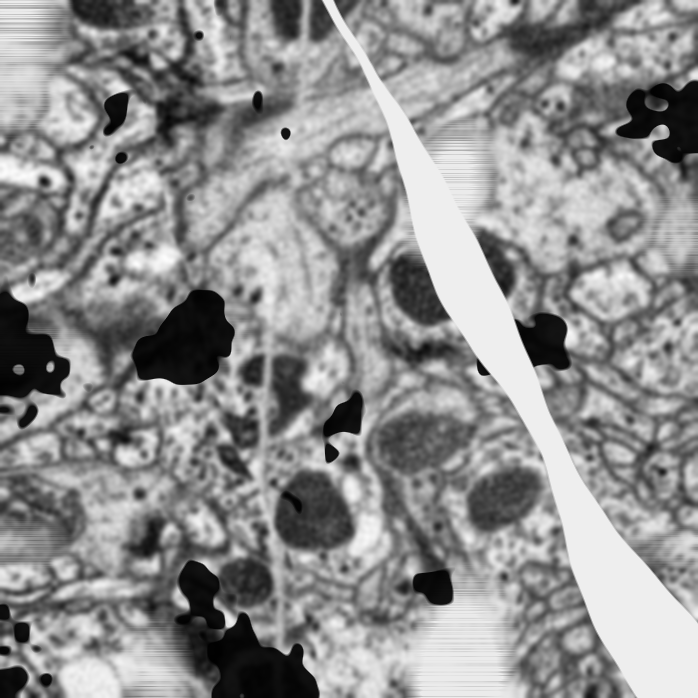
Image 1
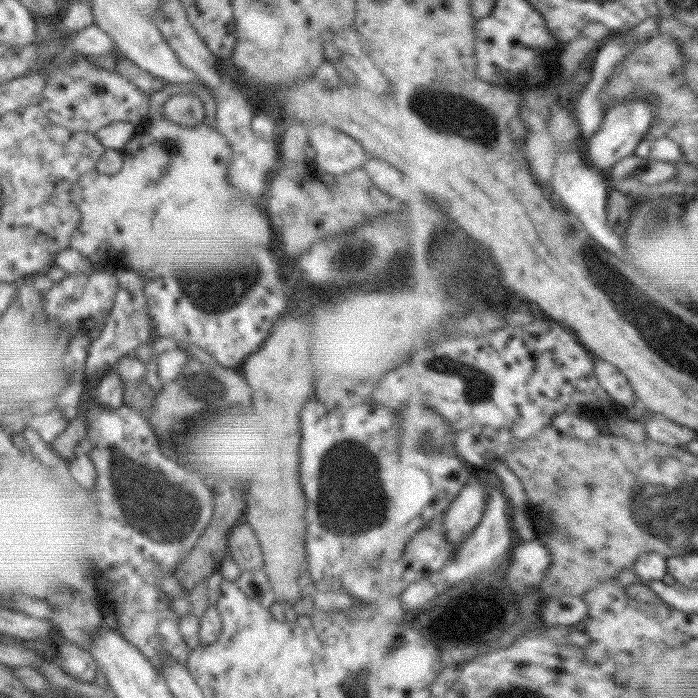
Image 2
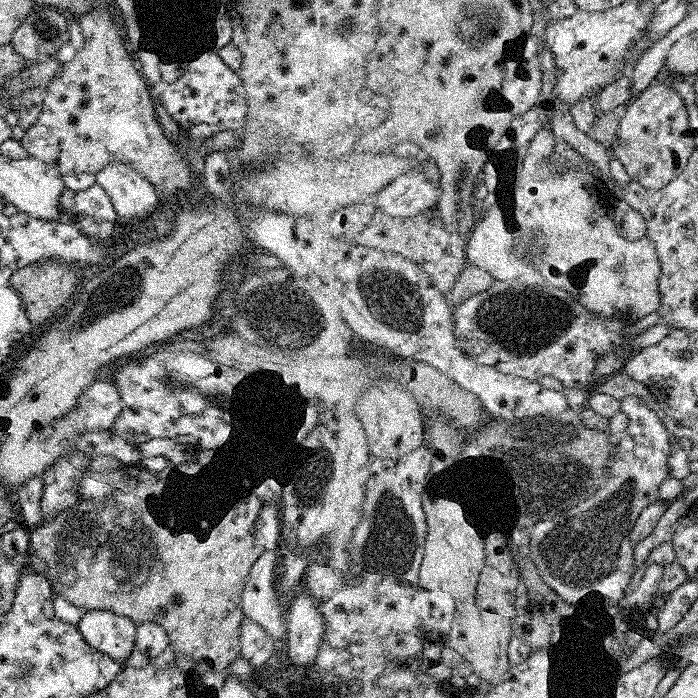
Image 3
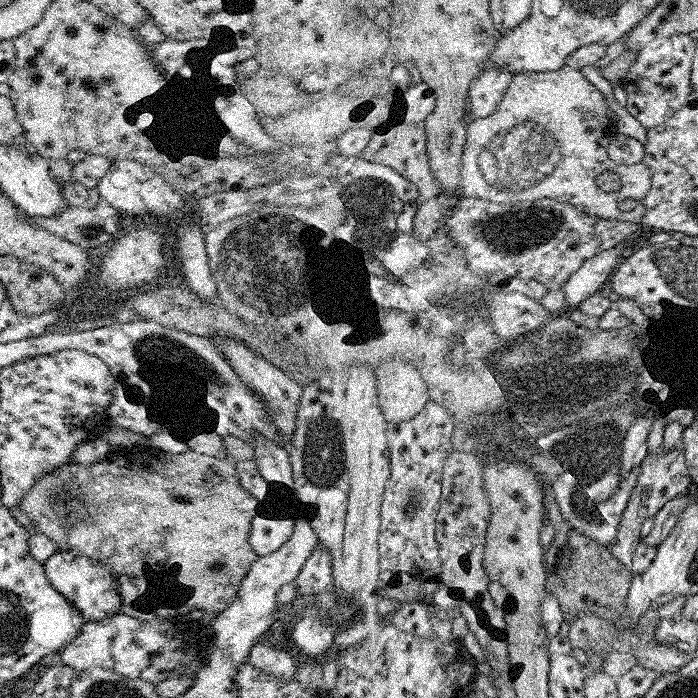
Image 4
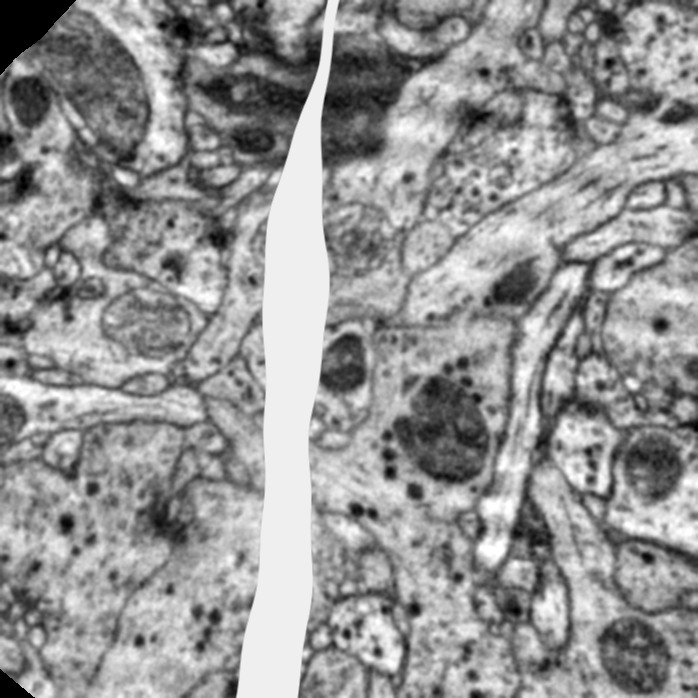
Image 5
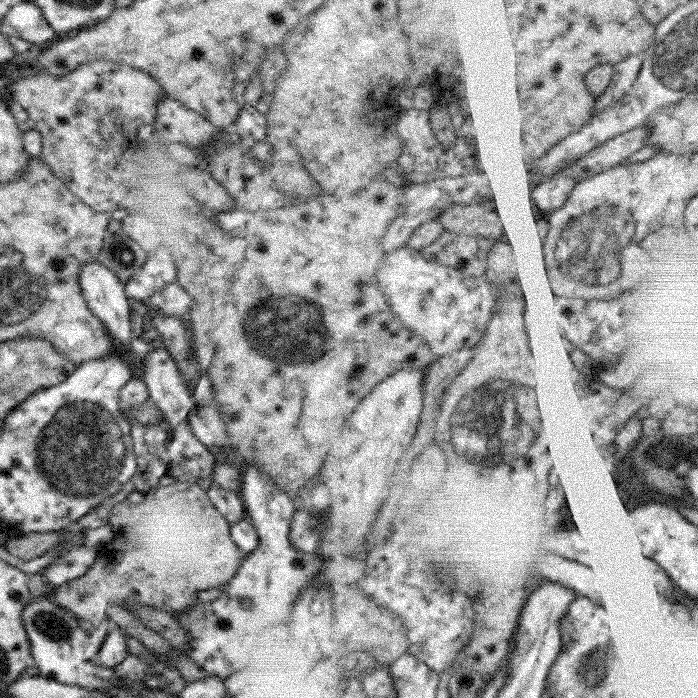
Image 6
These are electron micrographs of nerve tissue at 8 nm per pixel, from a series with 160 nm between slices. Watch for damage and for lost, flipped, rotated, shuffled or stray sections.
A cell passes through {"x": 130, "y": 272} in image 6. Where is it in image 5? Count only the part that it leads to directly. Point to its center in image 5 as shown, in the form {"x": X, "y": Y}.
{"x": 515, "y": 602}

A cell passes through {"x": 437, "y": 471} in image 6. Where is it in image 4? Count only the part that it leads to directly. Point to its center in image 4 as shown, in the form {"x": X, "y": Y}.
{"x": 402, "y": 394}

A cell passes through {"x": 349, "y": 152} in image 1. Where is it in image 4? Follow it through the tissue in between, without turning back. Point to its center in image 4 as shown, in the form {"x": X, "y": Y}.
{"x": 415, "y": 105}

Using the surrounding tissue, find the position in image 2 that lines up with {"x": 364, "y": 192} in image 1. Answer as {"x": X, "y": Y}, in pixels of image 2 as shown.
{"x": 321, "y": 196}

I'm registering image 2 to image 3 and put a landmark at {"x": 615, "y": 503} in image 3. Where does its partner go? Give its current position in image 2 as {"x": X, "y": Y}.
{"x": 121, "y": 463}

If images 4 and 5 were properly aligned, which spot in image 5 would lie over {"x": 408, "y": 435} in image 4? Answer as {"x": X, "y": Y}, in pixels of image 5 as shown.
{"x": 454, "y": 218}

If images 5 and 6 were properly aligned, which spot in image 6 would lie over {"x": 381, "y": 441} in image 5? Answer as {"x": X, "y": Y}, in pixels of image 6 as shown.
{"x": 331, "y": 279}

